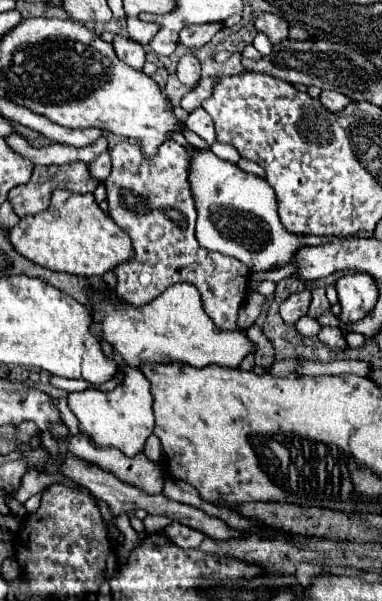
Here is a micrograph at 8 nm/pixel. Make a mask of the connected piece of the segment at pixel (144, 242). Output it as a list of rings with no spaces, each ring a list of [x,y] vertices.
[[[120,141],[110,151],[112,171],[106,177],[108,215],[132,239],[134,257],[124,267],[116,267],[116,295],[132,305],[154,301],[164,289],[176,283],[196,285],[202,297],[202,309],[224,331],[236,329],[236,317],[246,287],[250,269],[234,257],[206,251],[194,235],[196,209],[194,195],[188,183],[190,155],[176,141],[166,141],[154,159],[144,159],[138,145]]]

